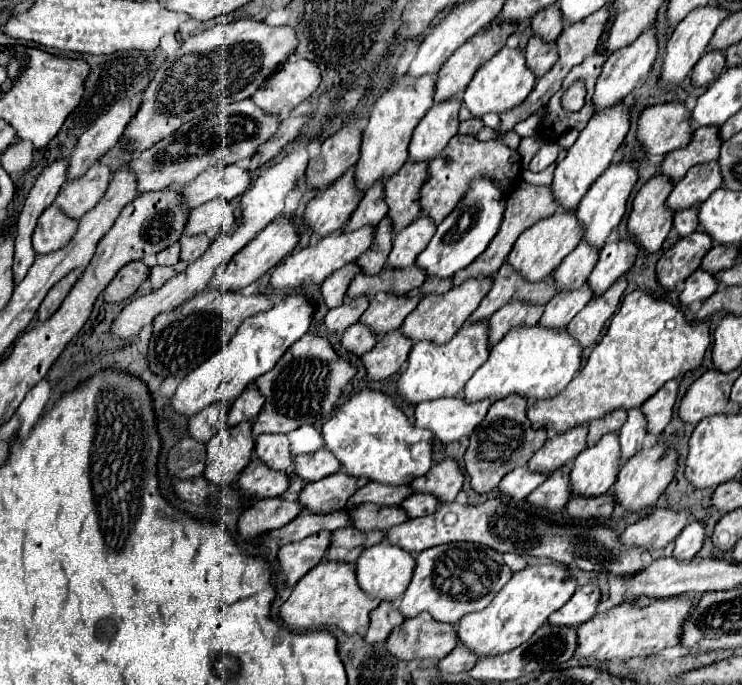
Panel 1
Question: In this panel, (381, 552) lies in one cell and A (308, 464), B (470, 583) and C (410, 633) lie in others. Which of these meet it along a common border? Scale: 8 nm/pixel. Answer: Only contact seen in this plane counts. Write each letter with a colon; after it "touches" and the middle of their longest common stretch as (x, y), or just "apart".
A: apart
B: touches (410, 580)
C: apart

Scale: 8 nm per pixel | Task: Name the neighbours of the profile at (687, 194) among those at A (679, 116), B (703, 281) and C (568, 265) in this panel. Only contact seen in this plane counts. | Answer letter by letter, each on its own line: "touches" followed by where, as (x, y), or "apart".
A: apart
B: apart
C: apart

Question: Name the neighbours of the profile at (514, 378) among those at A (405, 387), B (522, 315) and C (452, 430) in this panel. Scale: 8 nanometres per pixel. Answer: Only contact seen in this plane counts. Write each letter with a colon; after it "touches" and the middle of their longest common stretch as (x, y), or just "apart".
A: touches (476, 370)
B: touches (512, 328)
C: touches (476, 400)

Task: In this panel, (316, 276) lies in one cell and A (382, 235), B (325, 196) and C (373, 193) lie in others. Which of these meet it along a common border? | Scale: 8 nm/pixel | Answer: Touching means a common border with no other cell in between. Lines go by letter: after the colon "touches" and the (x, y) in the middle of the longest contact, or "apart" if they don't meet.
A: touches (370, 244)
B: touches (329, 233)
C: touches (359, 227)

